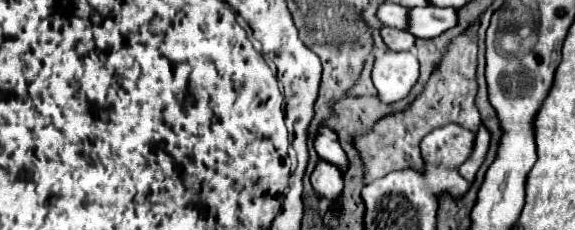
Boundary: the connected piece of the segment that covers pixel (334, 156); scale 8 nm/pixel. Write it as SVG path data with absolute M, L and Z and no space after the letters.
M328 127L320 129L318 137L314 139L314 147L316 147L316 153L320 155L320 159L324 159L326 163L332 163L342 173L348 169L350 163L348 163L346 153L342 153L342 147L338 143L338 135L334 135L334 131L330 131Z

